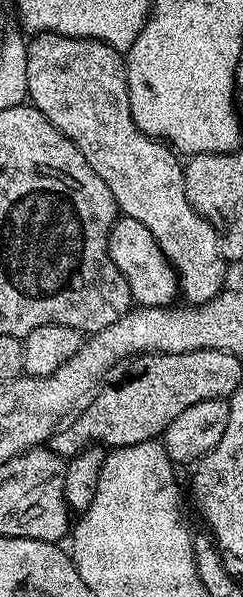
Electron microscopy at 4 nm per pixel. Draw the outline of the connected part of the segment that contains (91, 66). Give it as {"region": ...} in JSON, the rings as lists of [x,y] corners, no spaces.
{"region":[[[40,33],[27,44],[26,81],[27,98],[48,118],[63,135],[86,157],[86,165],[106,181],[106,189],[114,197],[121,216],[138,221],[150,229],[154,241],[168,258],[176,272],[183,302],[188,305],[209,303],[215,295],[225,290],[224,266],[226,260],[222,240],[210,221],[206,221],[190,205],[186,197],[184,168],[177,152],[159,139],[151,139],[138,125],[130,113],[128,92],[128,69],[121,52],[97,39],[67,39],[64,35]]]}

